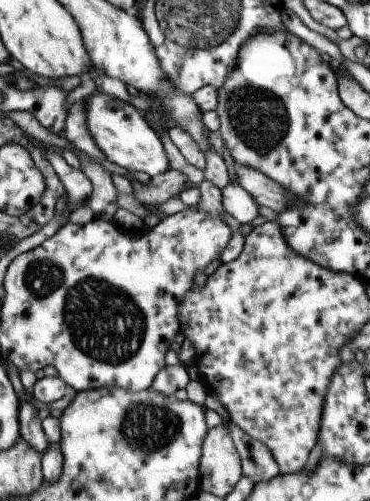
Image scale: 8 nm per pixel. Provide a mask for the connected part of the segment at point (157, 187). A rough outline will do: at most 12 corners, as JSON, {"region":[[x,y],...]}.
{"region":[[170,171],[150,183],[130,184],[142,204],[157,207],[177,198],[188,175]]}

